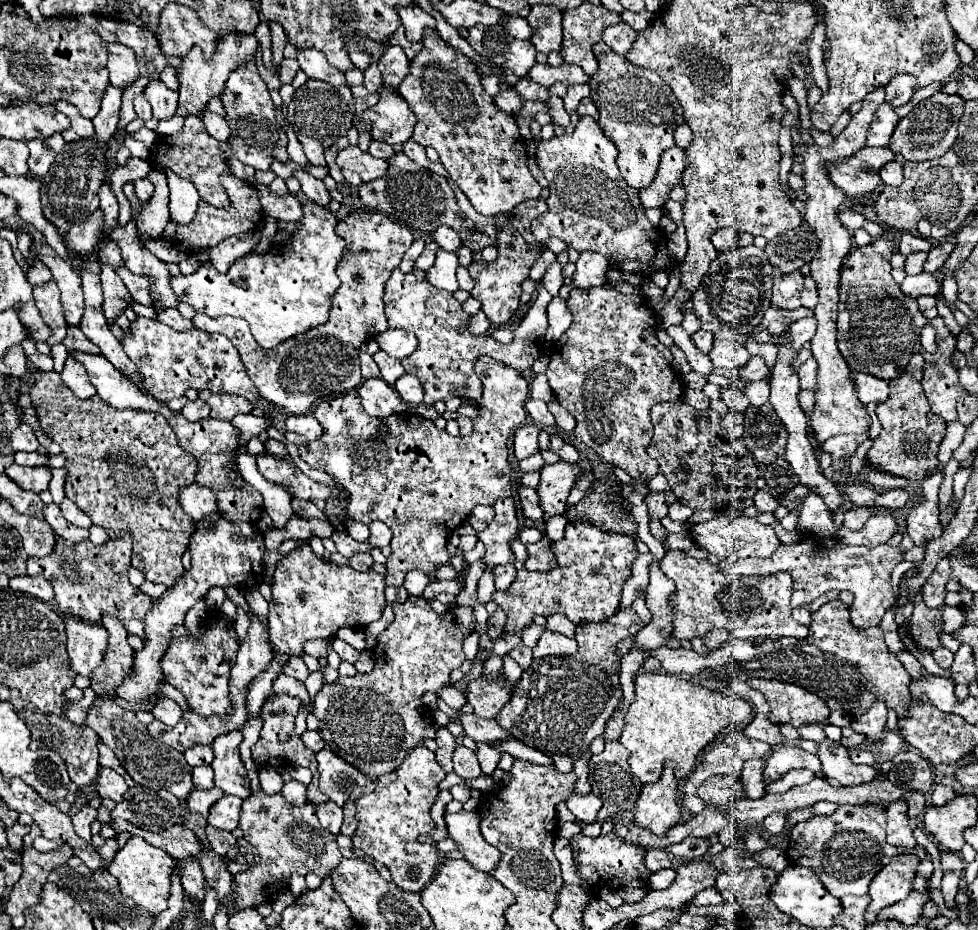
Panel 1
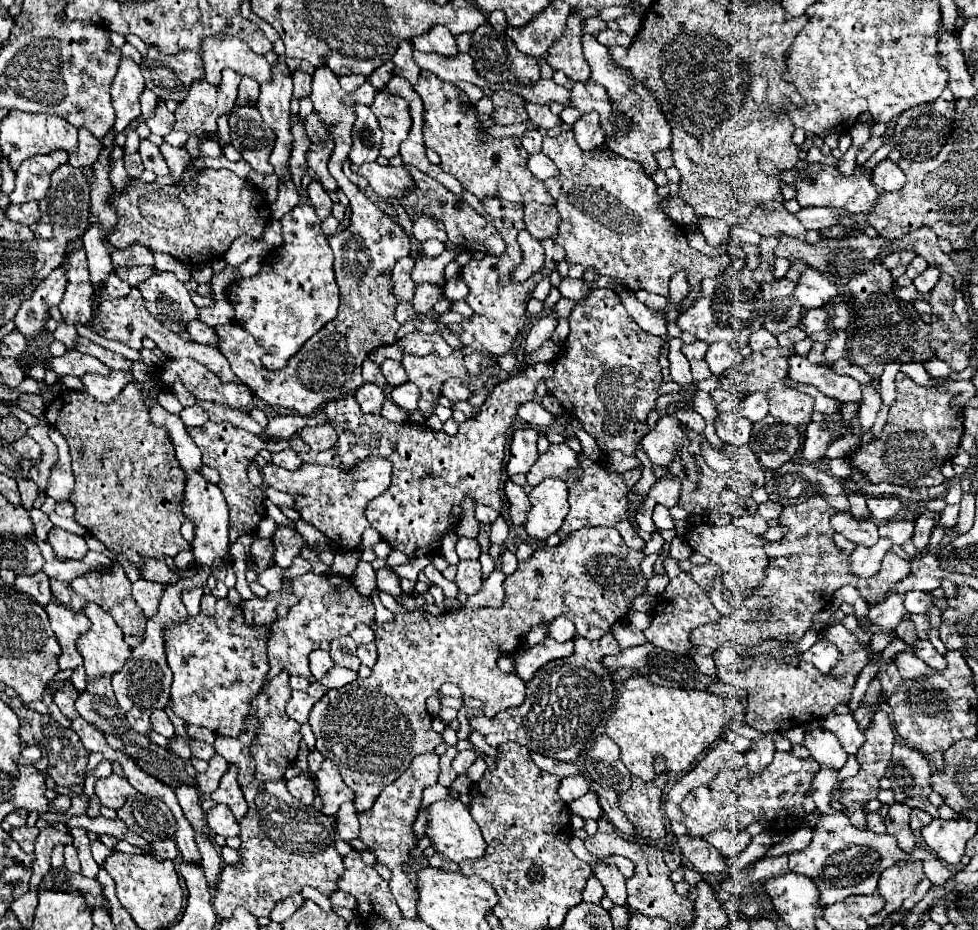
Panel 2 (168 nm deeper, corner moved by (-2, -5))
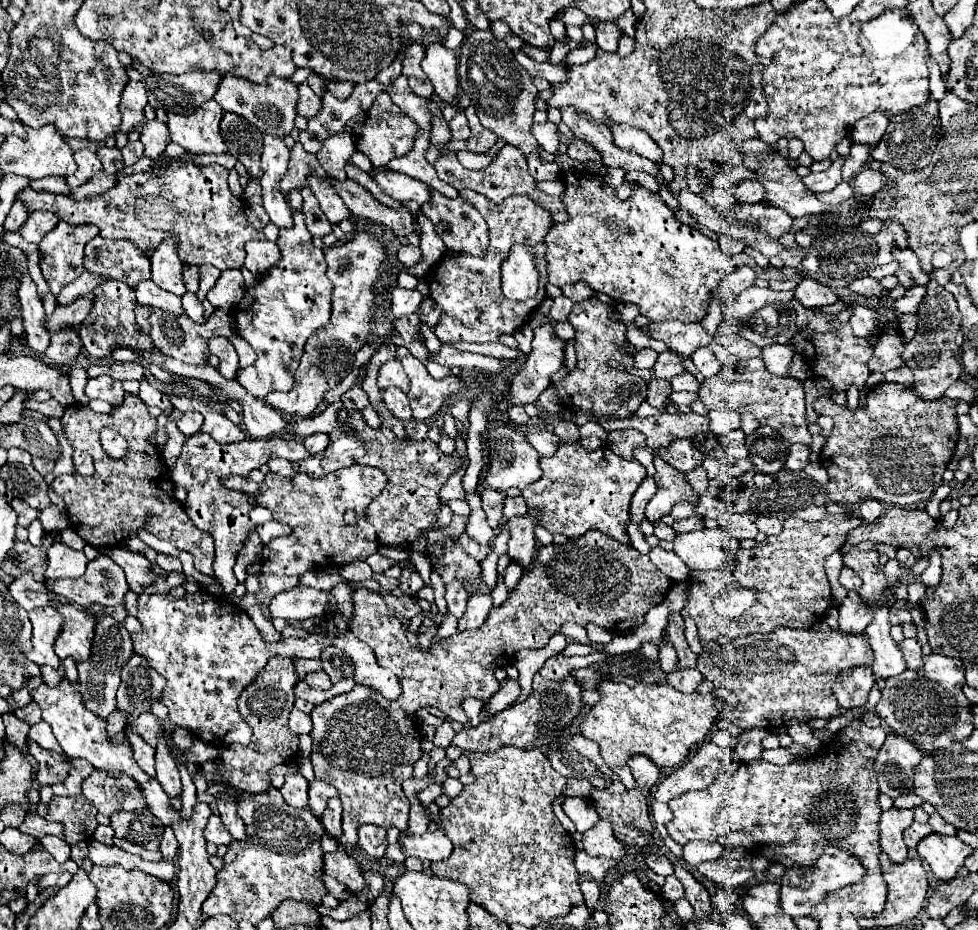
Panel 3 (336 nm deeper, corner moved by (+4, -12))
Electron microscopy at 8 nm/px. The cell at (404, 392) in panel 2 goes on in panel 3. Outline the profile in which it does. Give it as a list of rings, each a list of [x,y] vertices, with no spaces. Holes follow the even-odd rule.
[[[394,386],[394,388],[384,390],[382,400],[398,420],[412,420],[412,410],[410,410],[410,404],[408,404],[408,398],[400,388]]]

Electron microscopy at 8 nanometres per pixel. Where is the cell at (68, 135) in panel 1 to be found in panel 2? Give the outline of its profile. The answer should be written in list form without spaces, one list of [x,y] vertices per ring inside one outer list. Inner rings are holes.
[[[80,129],[80,145],[76,153],[70,153],[68,163],[76,169],[84,169],[90,167],[96,159],[98,153],[102,151],[102,143],[98,139],[94,139],[94,135],[88,129]]]

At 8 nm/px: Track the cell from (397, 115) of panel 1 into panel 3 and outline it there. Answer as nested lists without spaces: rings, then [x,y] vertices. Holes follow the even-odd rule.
[[[380,92],[368,112],[368,118],[364,122],[364,128],[356,142],[356,148],[372,160],[374,168],[386,168],[392,158],[404,156],[412,148],[416,130],[418,130],[418,126],[390,100],[388,92]]]

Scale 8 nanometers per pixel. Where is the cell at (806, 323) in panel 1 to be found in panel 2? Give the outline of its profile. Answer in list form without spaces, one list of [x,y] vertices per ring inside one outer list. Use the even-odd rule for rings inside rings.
[[[776,347],[776,349],[764,349],[764,351],[748,355],[734,369],[730,369],[728,373],[724,373],[720,377],[720,389],[730,391],[730,393],[742,393],[742,397],[760,391],[768,397],[772,417],[776,417],[784,423],[790,423],[794,427],[808,425],[812,421],[812,397],[804,395],[784,383],[784,379],[788,377],[788,355],[790,353],[792,353],[790,347]]]

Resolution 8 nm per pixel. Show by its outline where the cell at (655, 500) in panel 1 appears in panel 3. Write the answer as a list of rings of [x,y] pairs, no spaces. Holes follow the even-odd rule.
[[[658,456],[654,458],[654,466],[656,466],[654,480],[656,480],[658,490],[646,506],[646,518],[650,522],[656,522],[662,516],[670,514],[672,506],[678,502],[690,502],[690,504],[698,502],[698,494],[688,484],[688,480],[684,480],[682,472],[674,470]]]

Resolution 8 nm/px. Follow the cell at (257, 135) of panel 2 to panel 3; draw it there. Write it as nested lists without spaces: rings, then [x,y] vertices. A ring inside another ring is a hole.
[[[224,112],[224,118],[220,122],[220,132],[224,142],[228,144],[228,152],[246,166],[248,174],[254,180],[260,180],[262,178],[262,168],[260,168],[262,132],[254,124],[248,124],[248,120],[232,112]]]

